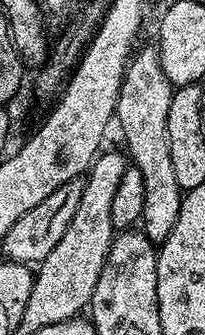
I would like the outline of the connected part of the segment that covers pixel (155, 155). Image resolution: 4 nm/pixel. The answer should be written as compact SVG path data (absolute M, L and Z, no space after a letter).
M138 47L126 66L115 113L115 124L121 127L121 136L125 139L124 151L132 167L143 174L143 214L139 224L155 246L160 246L171 230L175 230L183 195L171 163L171 146L167 143L167 110L171 107L174 87L167 74L163 74L156 47Z

